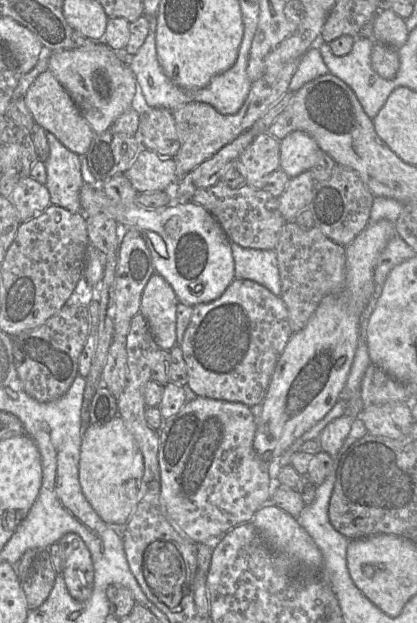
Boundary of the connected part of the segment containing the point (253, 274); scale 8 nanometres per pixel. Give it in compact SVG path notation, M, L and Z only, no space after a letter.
M231 242L231 250L236 279L253 280L266 287L273 294L281 295L281 278L274 249L245 248Z

